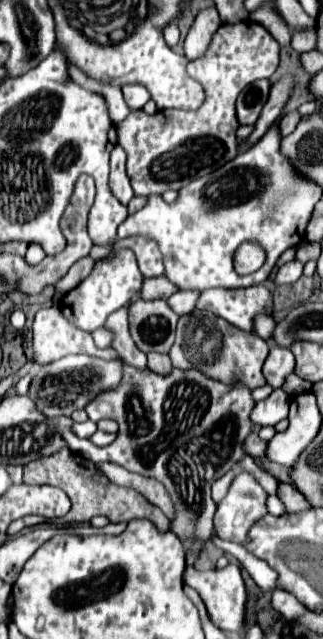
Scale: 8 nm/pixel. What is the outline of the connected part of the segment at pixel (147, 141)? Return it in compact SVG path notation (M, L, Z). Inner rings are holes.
M242 21L238 25L220 25L216 31L210 49L204 57L190 61L186 65L186 73L196 79L206 93L206 99L200 109L196 111L180 111L180 109L166 109L156 111L154 115L146 115L142 109L132 111L122 123L118 123L118 145L126 151L126 171L132 181L136 195L162 195L168 189L182 189L192 179L198 179L200 175L212 173L224 163L232 161L238 155L238 139L236 131L240 127L236 117L236 99L240 91L256 81L256 79L270 79L278 67L278 41L258 23L254 21Z

